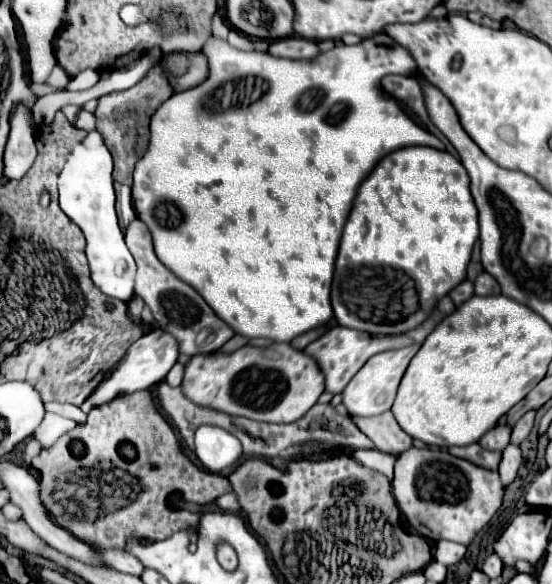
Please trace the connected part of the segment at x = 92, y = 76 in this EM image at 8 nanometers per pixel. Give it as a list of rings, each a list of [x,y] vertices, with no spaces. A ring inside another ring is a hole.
[[[86,69],[71,79],[67,85],[70,91],[82,91],[93,87],[100,78],[100,72],[93,69]]]

